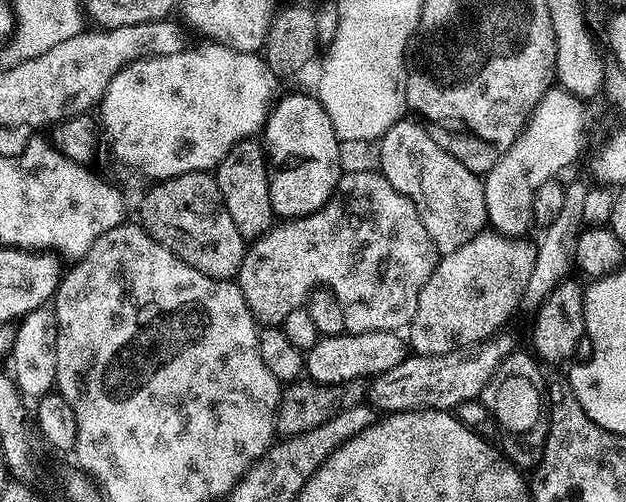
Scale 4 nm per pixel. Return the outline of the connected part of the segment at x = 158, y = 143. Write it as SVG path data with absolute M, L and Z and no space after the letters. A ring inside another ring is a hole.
M213 41L201 45L203 47L191 46L168 57L130 63L112 77L102 98L100 123L105 138L114 142L116 154L131 159L135 169L143 171L150 181L171 179L193 171L213 172L237 143L257 136L265 128L272 100L279 94L279 76L268 69L261 54L237 51Z

